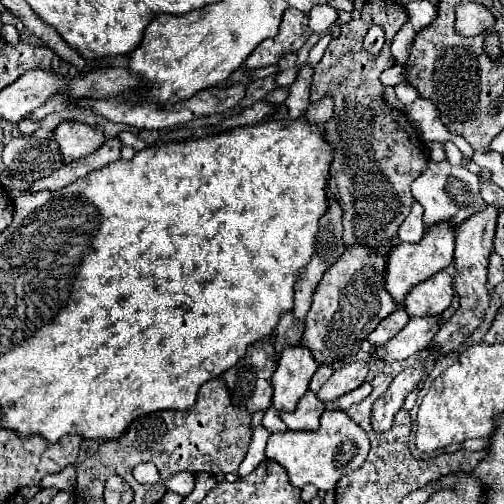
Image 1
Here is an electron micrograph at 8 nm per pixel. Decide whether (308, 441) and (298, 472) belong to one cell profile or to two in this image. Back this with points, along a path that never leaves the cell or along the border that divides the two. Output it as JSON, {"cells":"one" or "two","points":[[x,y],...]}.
{"cells":"one","points":[[301,455]]}

